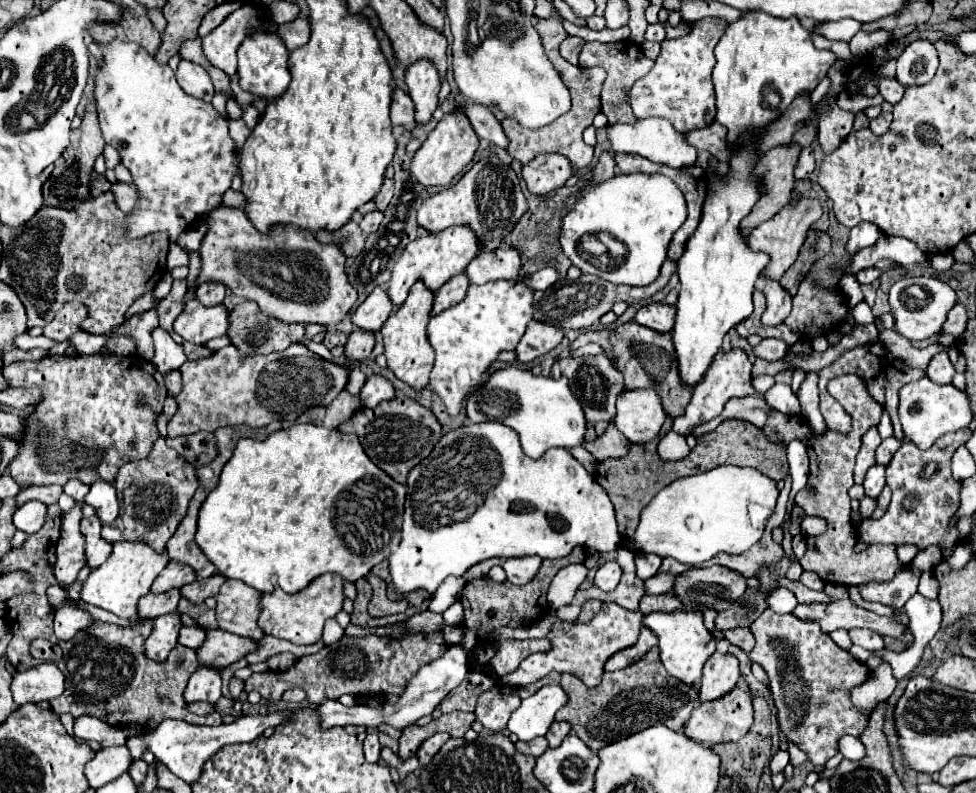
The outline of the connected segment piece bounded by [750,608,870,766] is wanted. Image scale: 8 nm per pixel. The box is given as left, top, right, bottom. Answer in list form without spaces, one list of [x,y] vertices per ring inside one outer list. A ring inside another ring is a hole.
[[[768,608],[750,624],[750,632],[756,638],[750,658],[758,662],[770,678],[780,732],[788,742],[808,754],[808,762],[824,766],[826,760],[838,752],[840,736],[860,736],[868,726],[868,716],[852,706],[848,690],[862,684],[870,676],[870,670],[846,650],[838,648],[816,622],[804,622],[792,614],[776,614]]]

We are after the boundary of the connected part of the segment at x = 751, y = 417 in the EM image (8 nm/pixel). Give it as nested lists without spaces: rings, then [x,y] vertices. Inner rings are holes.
[[[744,396],[744,398],[732,398],[720,416],[716,416],[714,420],[710,422],[704,422],[704,426],[696,426],[694,428],[694,436],[702,436],[710,430],[714,430],[720,422],[724,420],[730,420],[730,418],[738,418],[738,420],[748,420],[752,422],[754,426],[762,428],[766,424],[766,418],[768,418],[768,412],[772,408],[764,402],[764,398],[760,396]]]

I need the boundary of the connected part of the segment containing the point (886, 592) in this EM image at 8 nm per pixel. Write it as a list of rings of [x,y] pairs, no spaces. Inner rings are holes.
[[[908,564],[894,576],[894,580],[882,582],[882,584],[878,584],[878,582],[866,584],[860,588],[860,594],[868,602],[880,602],[880,604],[894,608],[894,618],[902,620],[902,624],[908,626],[908,616],[904,612],[904,604],[908,602],[908,598],[912,598],[916,594],[920,574],[922,572],[916,566]]]

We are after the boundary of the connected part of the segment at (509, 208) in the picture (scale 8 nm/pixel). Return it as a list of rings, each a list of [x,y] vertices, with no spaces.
[[[496,156],[478,160],[458,182],[438,194],[426,198],[418,210],[418,226],[430,234],[438,234],[448,226],[468,226],[482,244],[480,252],[496,250],[502,240],[514,230],[516,222],[528,212],[528,202],[522,194],[520,180],[514,170],[502,164]]]

